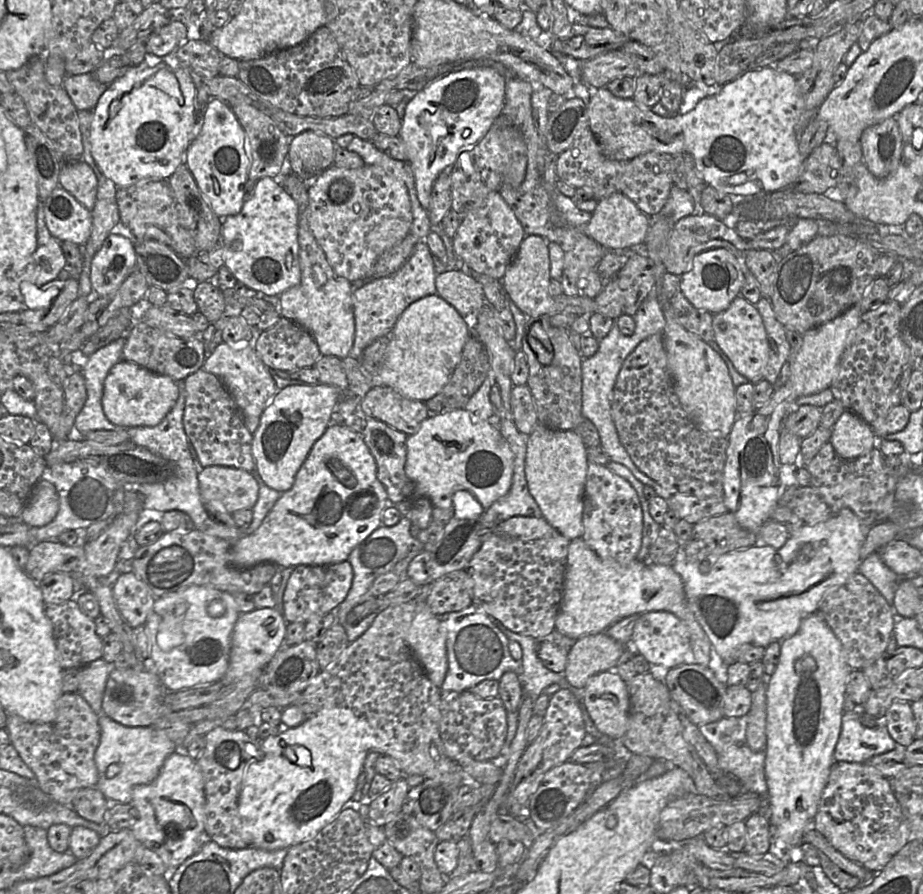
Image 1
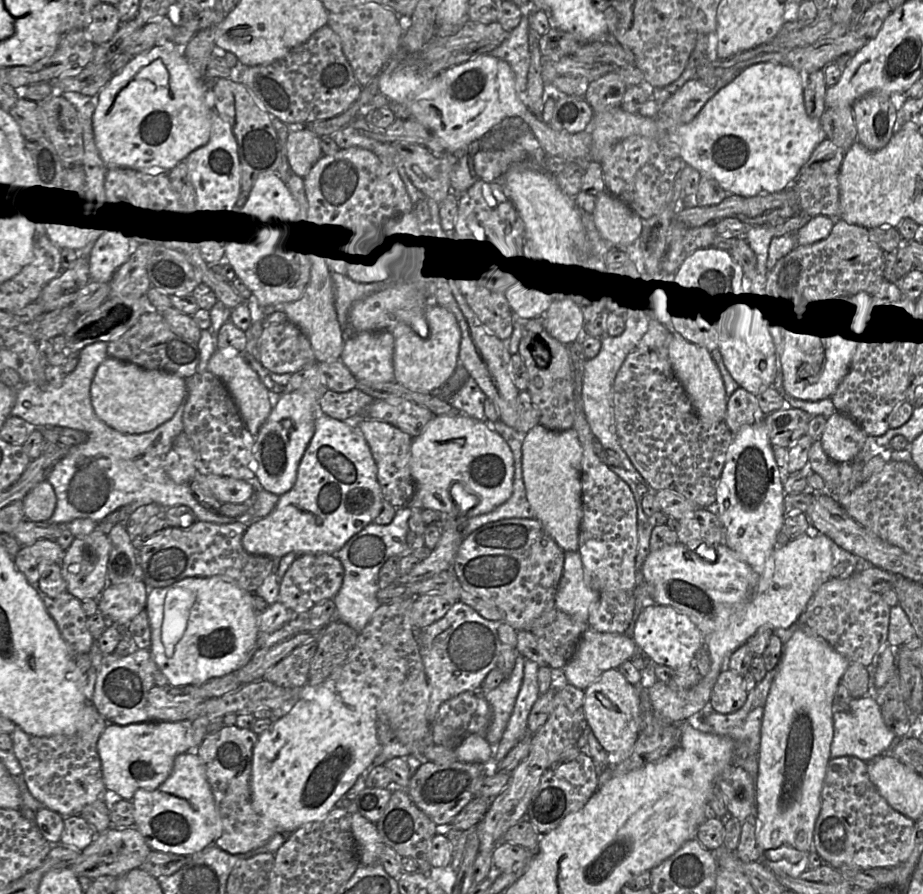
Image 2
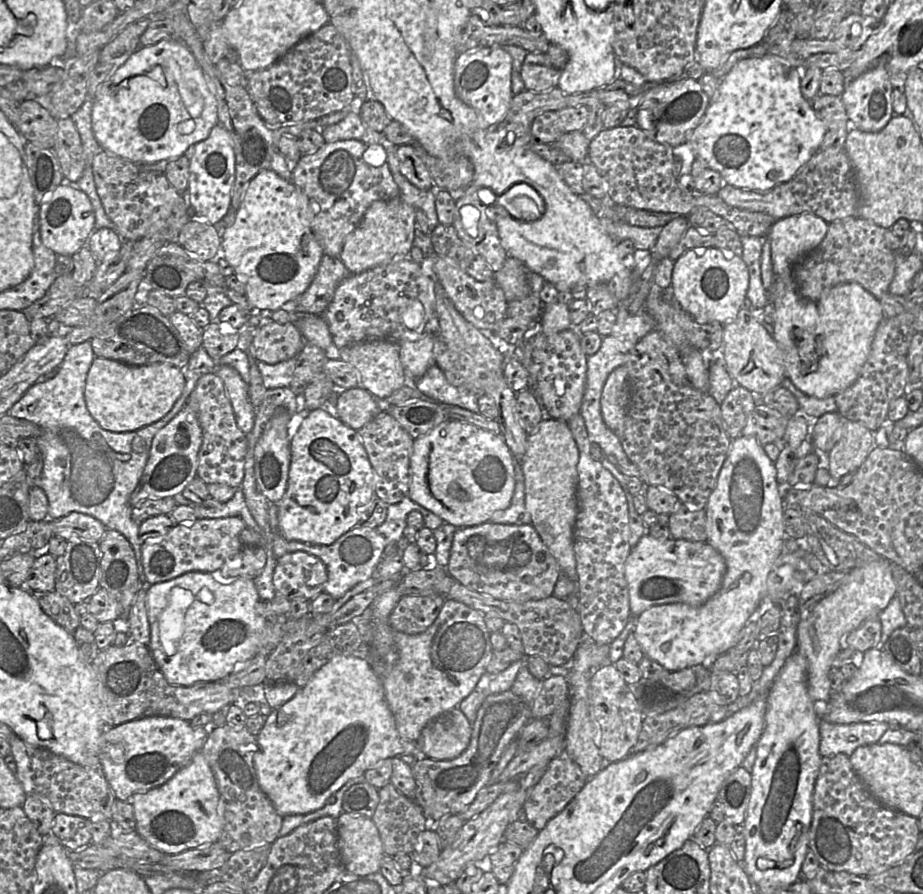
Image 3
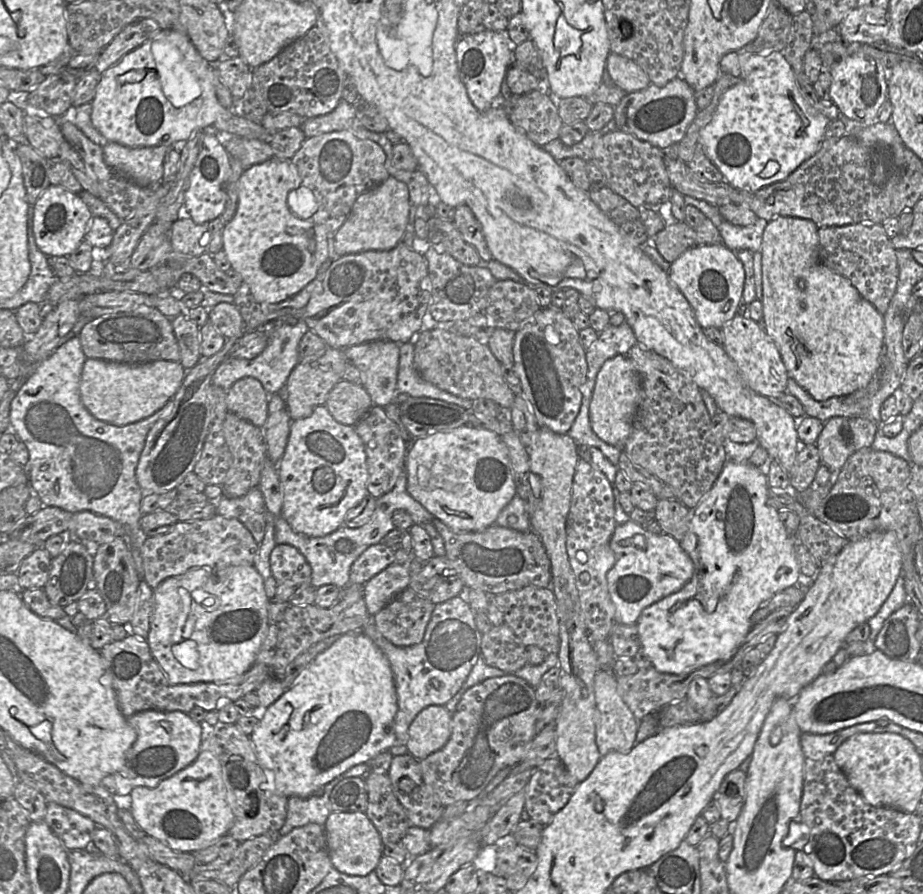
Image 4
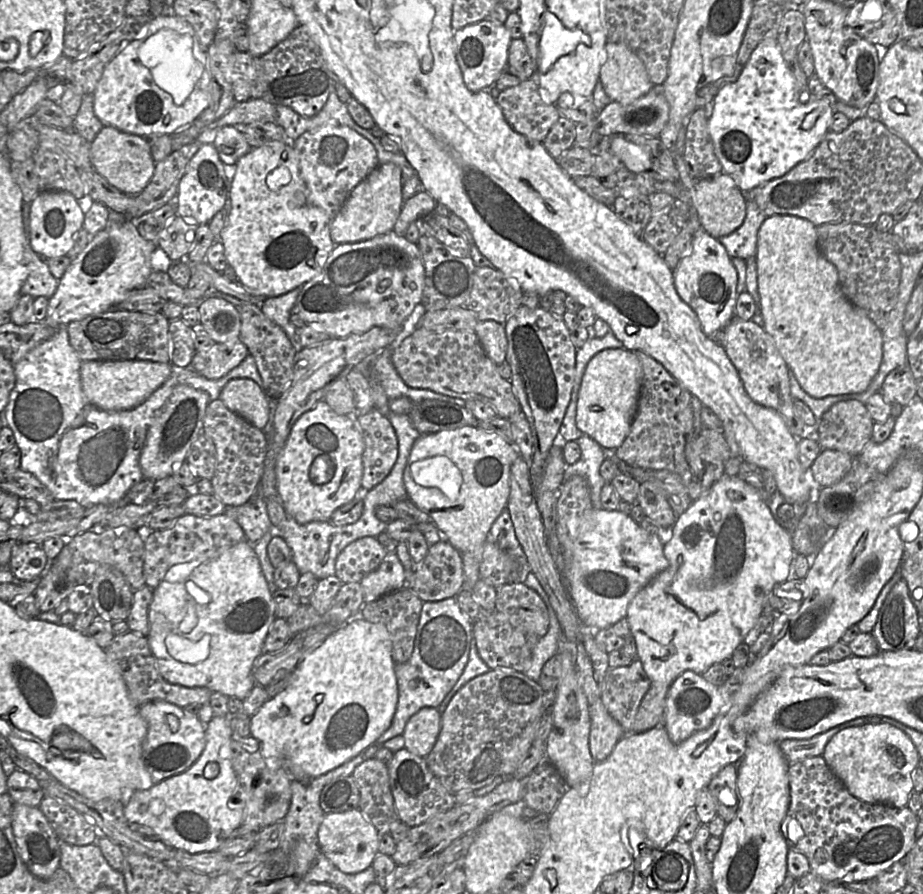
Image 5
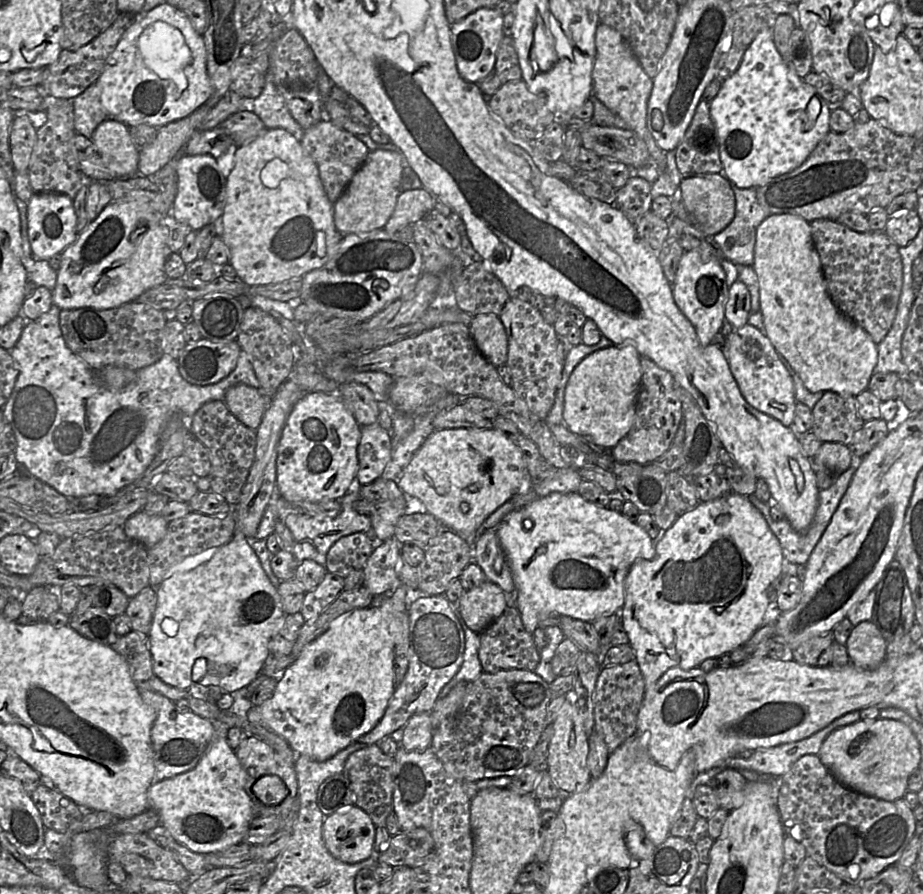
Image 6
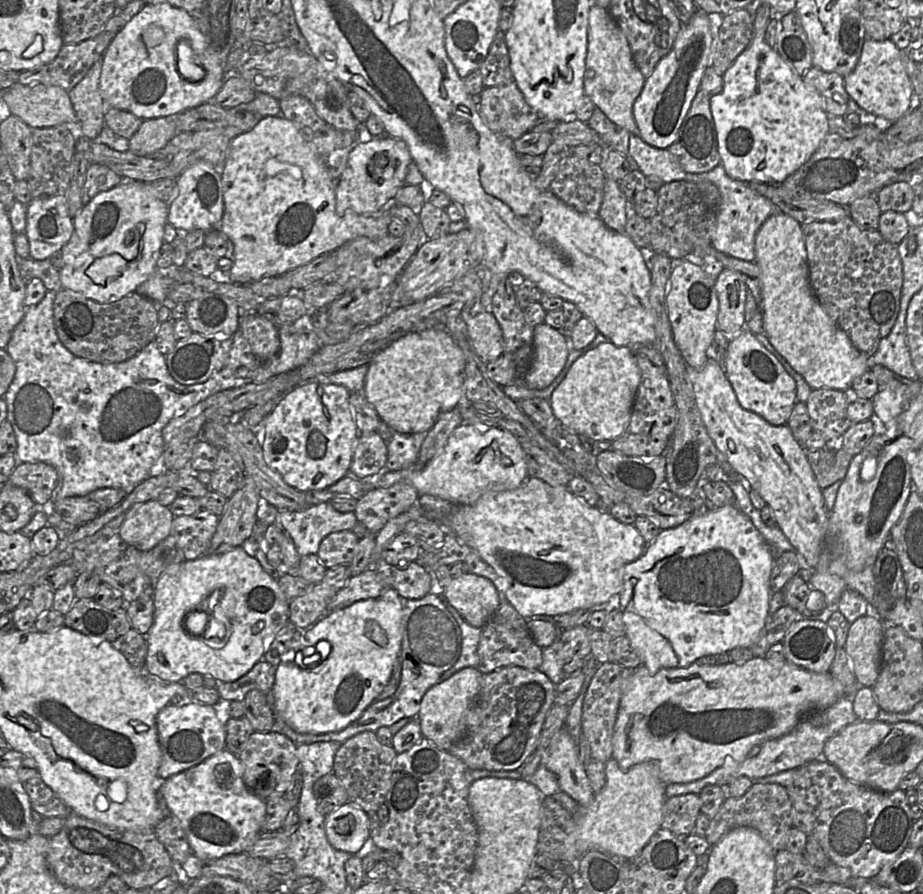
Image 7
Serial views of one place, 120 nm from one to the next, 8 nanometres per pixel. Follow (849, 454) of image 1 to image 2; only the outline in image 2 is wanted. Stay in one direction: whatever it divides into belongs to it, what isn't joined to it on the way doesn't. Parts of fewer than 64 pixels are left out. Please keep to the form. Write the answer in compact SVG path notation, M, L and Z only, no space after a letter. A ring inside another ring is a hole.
M834 411L825 424L820 442L835 462L852 461L865 446L868 435L850 417Z

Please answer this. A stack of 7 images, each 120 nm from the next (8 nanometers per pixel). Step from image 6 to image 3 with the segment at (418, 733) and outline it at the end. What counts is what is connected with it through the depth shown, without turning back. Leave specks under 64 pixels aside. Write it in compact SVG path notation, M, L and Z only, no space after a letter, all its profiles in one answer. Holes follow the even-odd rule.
M453 708L429 721L416 740L426 758L453 759L468 746L472 723L459 708Z

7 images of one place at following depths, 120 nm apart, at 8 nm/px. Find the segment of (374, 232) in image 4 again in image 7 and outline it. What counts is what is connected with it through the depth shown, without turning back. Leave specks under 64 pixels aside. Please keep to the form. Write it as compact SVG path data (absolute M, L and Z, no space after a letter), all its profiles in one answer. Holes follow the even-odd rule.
M384 135L372 137L353 146L347 165L336 183L336 211L343 215L352 210L357 214L374 214L380 211L405 184L407 167L412 161L404 141Z

